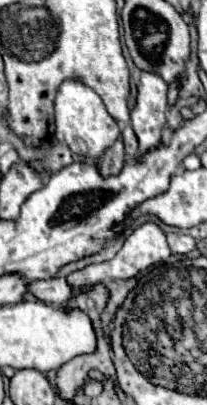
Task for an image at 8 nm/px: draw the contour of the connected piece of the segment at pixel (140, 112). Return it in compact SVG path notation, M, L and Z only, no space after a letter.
M143 70L137 84L137 100L131 110L131 124L139 138L139 154L161 142L161 128L167 112L167 82L153 72Z

